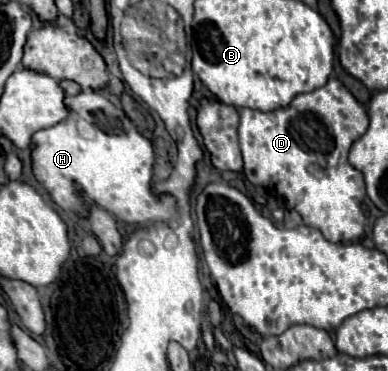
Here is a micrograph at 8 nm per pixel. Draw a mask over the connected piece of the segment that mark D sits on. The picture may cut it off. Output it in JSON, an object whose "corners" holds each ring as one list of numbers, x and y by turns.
{"corners":[[337,77,311,93,297,95,285,109,271,113,241,109,239,117,243,173,253,185,277,191,289,209,301,213,305,225,321,229,333,243,353,243,365,235,367,217,361,207,343,205,343,201,361,203,365,199,363,175,349,163,345,149,333,145,351,145,366,132,369,119,365,108]]}

